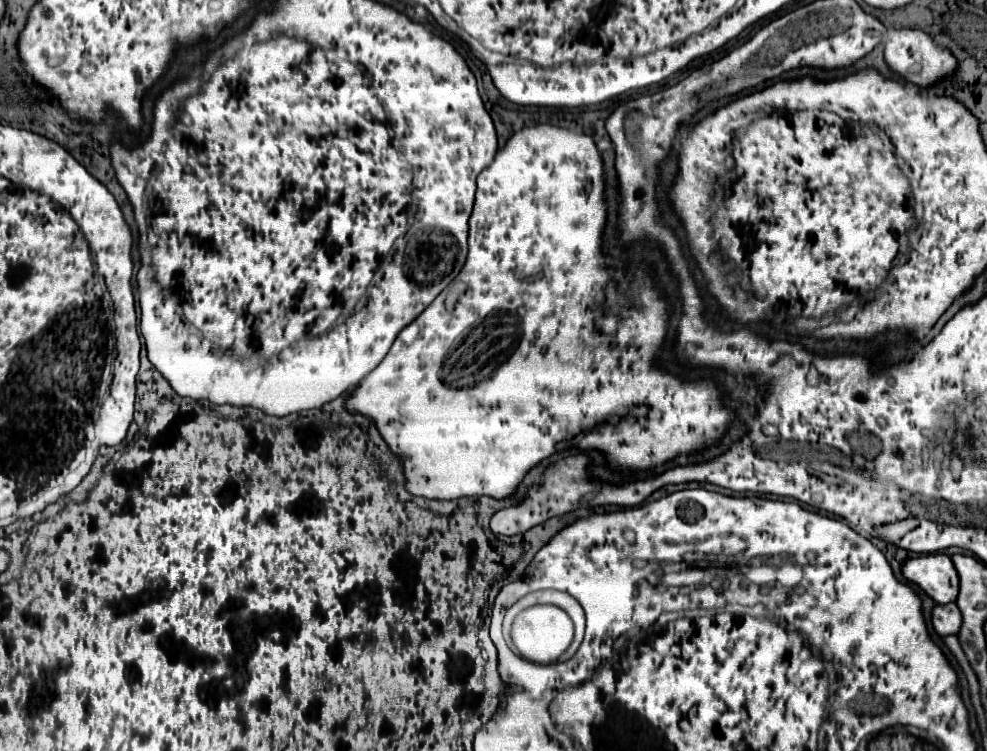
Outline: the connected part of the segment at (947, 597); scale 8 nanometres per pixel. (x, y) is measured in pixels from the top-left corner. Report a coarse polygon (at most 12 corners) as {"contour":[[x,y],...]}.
{"contour":[[946,553],[914,557],[904,577],[936,603],[958,599],[958,571]]}

